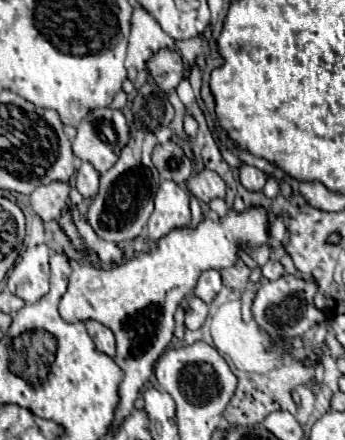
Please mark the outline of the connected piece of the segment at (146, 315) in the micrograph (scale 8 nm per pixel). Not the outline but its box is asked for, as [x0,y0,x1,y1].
[59,205,269,423]

